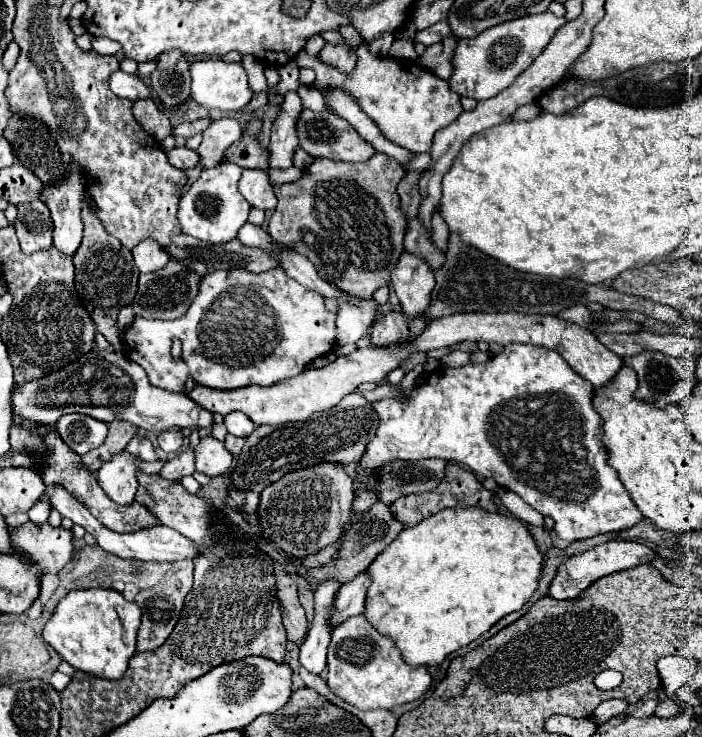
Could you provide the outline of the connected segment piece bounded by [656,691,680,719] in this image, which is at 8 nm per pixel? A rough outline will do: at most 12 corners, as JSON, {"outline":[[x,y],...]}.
{"outline":[[660,691],[656,715],[670,719],[680,713],[678,705]]}

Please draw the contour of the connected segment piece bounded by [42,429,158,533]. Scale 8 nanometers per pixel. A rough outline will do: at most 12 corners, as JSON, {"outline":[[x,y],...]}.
{"outline":[[46,435],[44,483],[60,483],[104,527],[116,533],[154,527],[142,507],[114,503],[80,455]]}

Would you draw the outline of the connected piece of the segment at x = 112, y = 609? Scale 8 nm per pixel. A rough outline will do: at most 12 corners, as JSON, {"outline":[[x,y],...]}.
{"outline":[[114,589],[70,591],[44,639],[114,681],[136,653],[140,607]]}

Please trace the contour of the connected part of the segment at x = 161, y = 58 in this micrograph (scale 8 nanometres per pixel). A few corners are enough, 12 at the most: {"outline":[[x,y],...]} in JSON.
{"outline":[[158,55],[150,89],[166,107],[190,101],[190,61]]}

